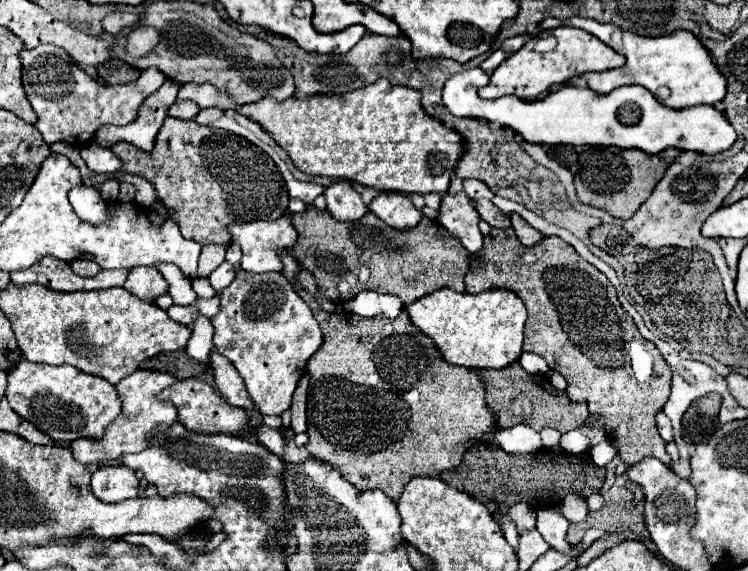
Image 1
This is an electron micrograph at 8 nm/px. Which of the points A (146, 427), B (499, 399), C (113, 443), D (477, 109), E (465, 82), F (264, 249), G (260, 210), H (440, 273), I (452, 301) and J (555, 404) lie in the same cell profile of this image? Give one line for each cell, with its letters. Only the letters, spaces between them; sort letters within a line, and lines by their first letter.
A C
B J
D E
F
G
H
I

